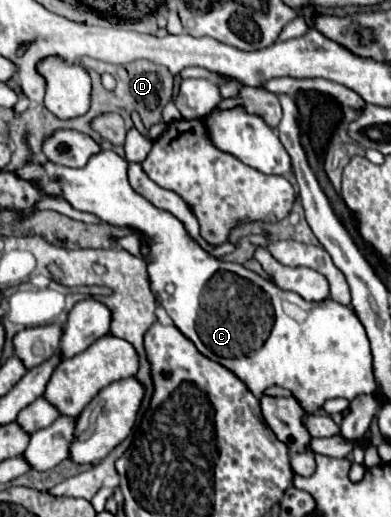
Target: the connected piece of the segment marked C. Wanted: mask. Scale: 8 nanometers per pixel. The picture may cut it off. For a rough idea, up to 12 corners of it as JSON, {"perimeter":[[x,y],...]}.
{"perimeter":[[110,150],[28,162],[140,238],[150,288],[210,360],[314,414],[370,394],[350,306],[222,262]]}

